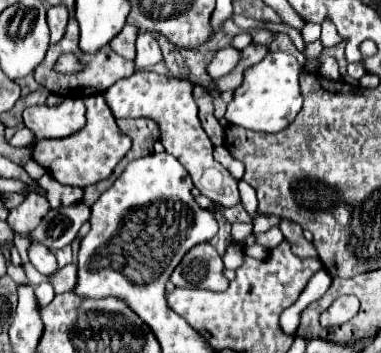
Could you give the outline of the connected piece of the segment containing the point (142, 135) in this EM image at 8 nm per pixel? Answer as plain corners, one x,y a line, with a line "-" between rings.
117,119
117,125
125,135
129,135
133,139
133,147
131,147
131,153
127,153
127,157
123,157
123,161
119,161
119,165
115,167
115,173
111,177
117,177
129,161
149,155
153,151
151,145
159,139
159,127
151,119

